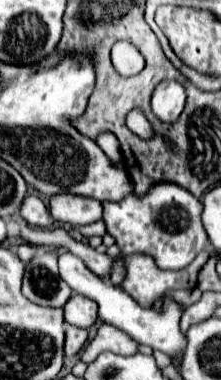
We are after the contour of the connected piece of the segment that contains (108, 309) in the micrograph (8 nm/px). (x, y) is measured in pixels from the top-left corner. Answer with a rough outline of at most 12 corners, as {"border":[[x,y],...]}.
{"border":[[59,255],[59,275],[99,305],[101,321],[169,359],[185,353],[185,309],[165,299],[143,309],[97,279],[77,255]]}

